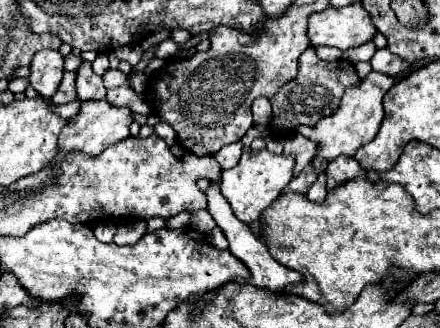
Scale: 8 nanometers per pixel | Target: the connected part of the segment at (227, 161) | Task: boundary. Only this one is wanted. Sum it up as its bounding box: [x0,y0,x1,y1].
[214,142,242,170]

